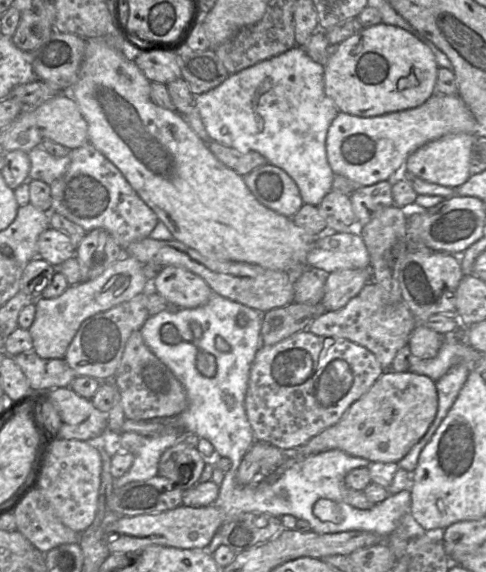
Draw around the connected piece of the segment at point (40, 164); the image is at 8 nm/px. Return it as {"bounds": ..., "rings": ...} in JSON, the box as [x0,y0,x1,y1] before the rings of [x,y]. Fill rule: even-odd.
{"bounds":[27,146,70,185],"rings":[[[39,146],[27,154],[30,160],[29,180],[41,180],[48,185],[63,176],[70,165],[70,151],[64,157],[54,157]]]}

